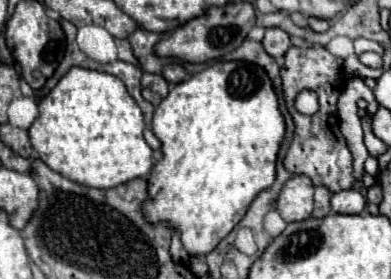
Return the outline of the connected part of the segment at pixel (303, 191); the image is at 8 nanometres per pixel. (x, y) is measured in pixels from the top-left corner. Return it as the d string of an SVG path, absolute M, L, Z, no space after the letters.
M290 176L278 198L276 198L276 210L286 222L300 222L310 218L312 204L314 204L314 184L308 176Z

